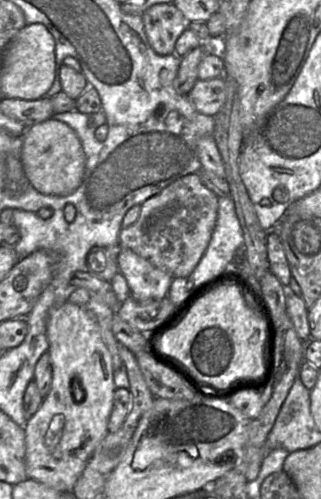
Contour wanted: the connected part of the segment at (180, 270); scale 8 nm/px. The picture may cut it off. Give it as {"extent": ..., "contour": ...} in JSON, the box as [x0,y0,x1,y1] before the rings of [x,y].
{"extent":[119,173,218,278],"contour":[[[197,173],[181,177],[141,205],[137,221],[121,228],[119,247],[131,249],[173,278],[188,277],[211,240],[217,220],[218,199]]]}

